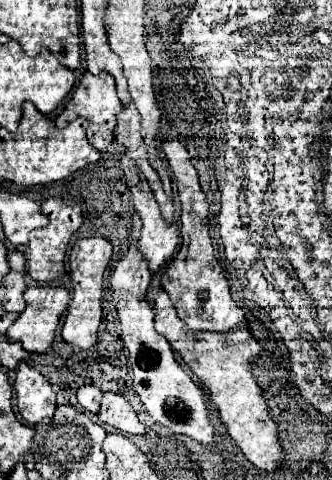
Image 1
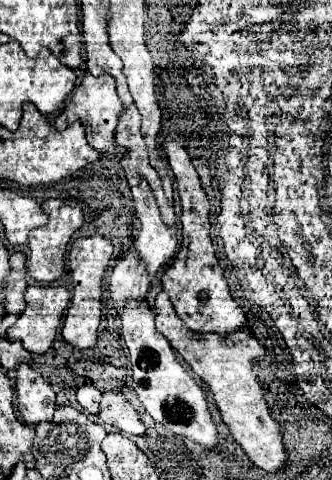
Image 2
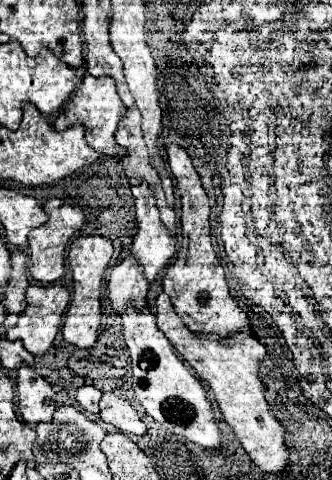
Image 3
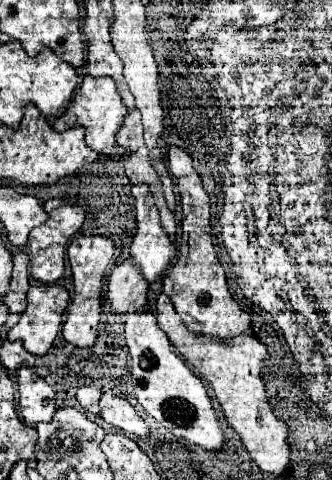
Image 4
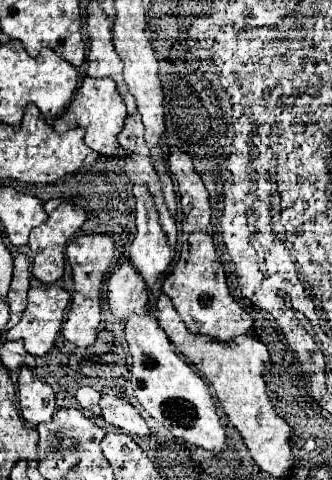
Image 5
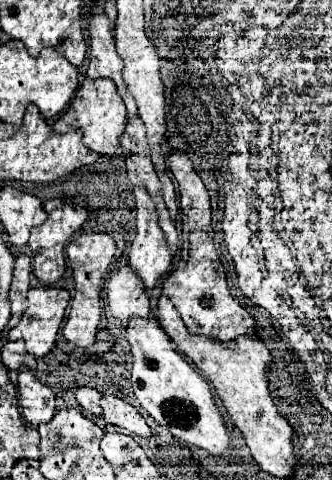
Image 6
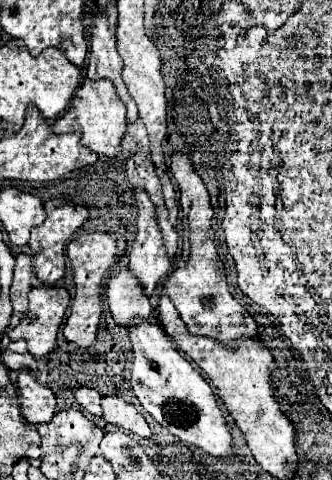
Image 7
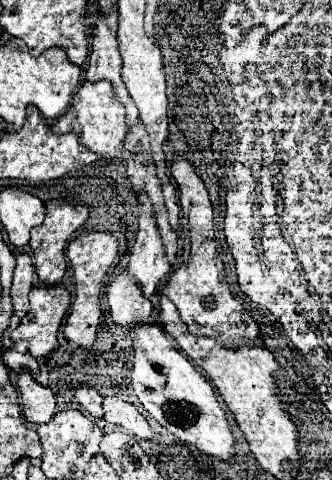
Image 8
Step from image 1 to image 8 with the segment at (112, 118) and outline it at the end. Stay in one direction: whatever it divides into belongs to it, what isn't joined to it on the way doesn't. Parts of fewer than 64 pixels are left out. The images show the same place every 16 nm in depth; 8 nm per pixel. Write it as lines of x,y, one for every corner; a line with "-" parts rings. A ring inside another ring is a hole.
106,80
100,82
84,82
80,90
72,96
70,106
66,114
52,126
52,132
56,134
68,134
74,132
80,136
80,142
84,142
92,152
96,152
102,158
122,158
130,160
132,154
124,148
124,138
126,138
126,124
124,124
124,108
120,108
120,102
116,96
112,96
110,84

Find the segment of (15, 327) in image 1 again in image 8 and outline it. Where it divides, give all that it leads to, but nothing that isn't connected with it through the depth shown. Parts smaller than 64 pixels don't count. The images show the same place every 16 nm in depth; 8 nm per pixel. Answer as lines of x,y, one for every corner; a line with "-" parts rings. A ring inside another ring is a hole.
34,288
30,292
30,312
22,318
20,326
10,332
12,342
28,340
28,352
34,358
48,356
58,346
58,330
70,306
70,292
66,288

